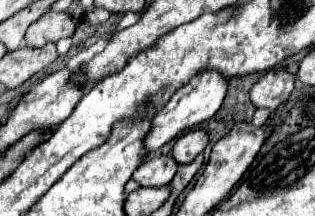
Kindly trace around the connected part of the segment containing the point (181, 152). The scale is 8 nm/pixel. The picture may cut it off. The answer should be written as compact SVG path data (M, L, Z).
M190 130L176 138L172 156L178 164L190 164L208 144L208 134L204 130Z

